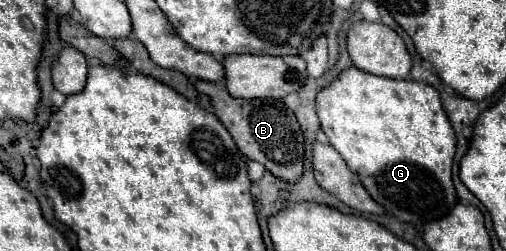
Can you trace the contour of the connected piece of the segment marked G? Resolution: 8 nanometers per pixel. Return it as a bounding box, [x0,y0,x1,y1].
[316,67,456,225]

